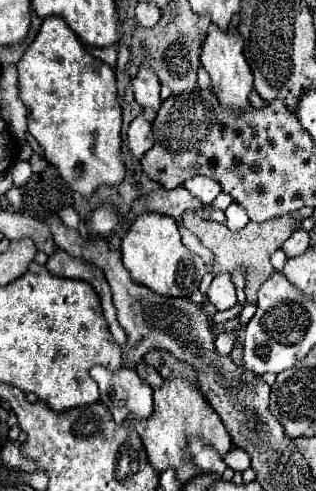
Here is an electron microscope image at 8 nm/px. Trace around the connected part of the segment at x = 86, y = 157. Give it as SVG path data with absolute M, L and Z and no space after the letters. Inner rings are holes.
M48 17L44 19L42 23L42 29L40 33L36 35L36 39L28 45L24 57L20 59L20 63L16 65L18 67L18 99L24 103L24 107L28 109L28 133L38 141L38 145L42 147L44 151L44 159L58 171L58 175L62 177L64 185L70 189L70 191L76 191L80 193L82 197L92 197L92 193L102 187L102 185L110 185L110 187L116 187L124 181L126 177L126 165L124 165L124 159L122 159L122 137L120 137L120 129L122 129L122 109L120 109L120 103L118 103L118 91L116 91L116 75L112 71L112 67L108 67L106 63L102 63L100 59L94 59L88 51L84 51L80 39L72 33L72 29L68 27L68 23L60 17Z

